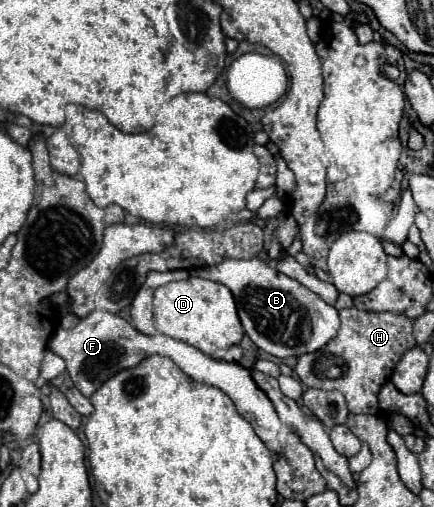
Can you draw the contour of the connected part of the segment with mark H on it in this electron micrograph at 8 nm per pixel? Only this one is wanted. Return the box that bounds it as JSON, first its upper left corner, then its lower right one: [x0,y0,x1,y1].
[296,309,416,413]

